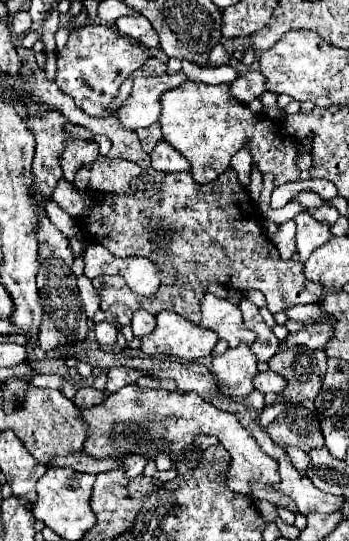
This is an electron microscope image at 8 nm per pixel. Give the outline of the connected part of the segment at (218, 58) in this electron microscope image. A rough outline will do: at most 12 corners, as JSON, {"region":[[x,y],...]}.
{"region":[[217,44],[209,66],[229,64],[229,52]]}

